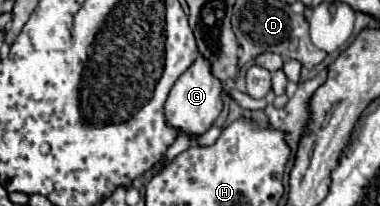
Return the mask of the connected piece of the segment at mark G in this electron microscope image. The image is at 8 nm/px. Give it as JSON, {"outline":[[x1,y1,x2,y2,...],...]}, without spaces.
{"outline":[[199,56,193,62,193,66,173,86,173,90,167,98,167,104,165,104,165,120,169,126,179,130,181,134,187,134,193,140,197,140,201,134,205,134,213,126,213,122,221,114,221,108,223,108,221,82,217,82,217,78,213,78,213,74,209,74,209,62,205,62,205,58]]}

